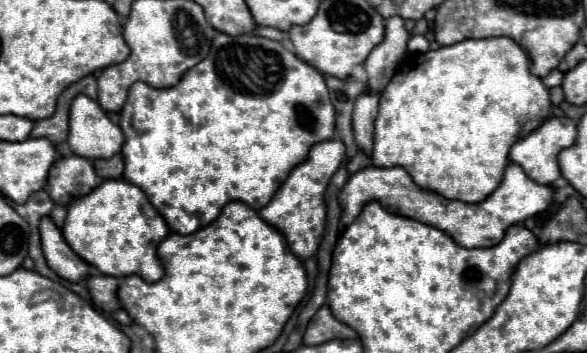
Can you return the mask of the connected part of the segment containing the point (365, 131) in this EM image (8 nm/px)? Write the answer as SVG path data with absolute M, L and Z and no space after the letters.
M362 93L354 105L352 125L354 125L354 139L358 149L370 159L372 153L372 137L374 137L374 119L378 115L378 95Z

